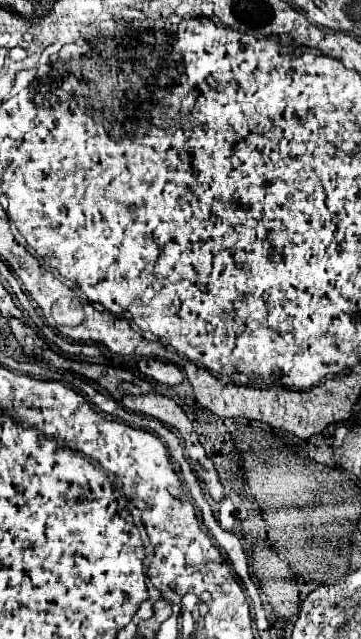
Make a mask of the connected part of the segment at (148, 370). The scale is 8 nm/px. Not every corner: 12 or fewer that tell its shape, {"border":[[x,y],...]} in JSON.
{"border":[[142,358],[138,368],[146,378],[168,386],[184,374],[172,362]]}

